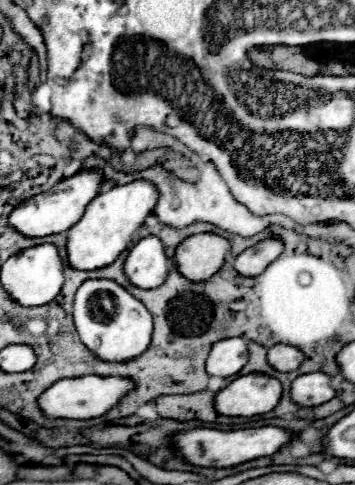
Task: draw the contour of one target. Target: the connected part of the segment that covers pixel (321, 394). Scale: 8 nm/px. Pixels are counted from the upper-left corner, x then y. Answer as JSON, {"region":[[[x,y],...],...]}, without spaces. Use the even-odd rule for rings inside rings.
{"region":[[[306,373],[292,381],[290,399],[300,407],[316,407],[334,397],[334,389],[328,385],[328,375]]]}

